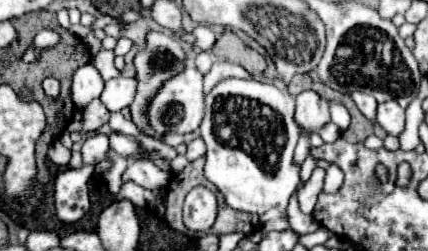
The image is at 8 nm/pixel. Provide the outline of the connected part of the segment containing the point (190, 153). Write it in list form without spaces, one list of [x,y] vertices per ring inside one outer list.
[[[199,137],[199,139],[193,139],[191,143],[187,143],[187,153],[185,153],[185,157],[189,159],[189,161],[195,161],[197,157],[203,157],[205,155],[205,143],[203,143],[203,139]]]

